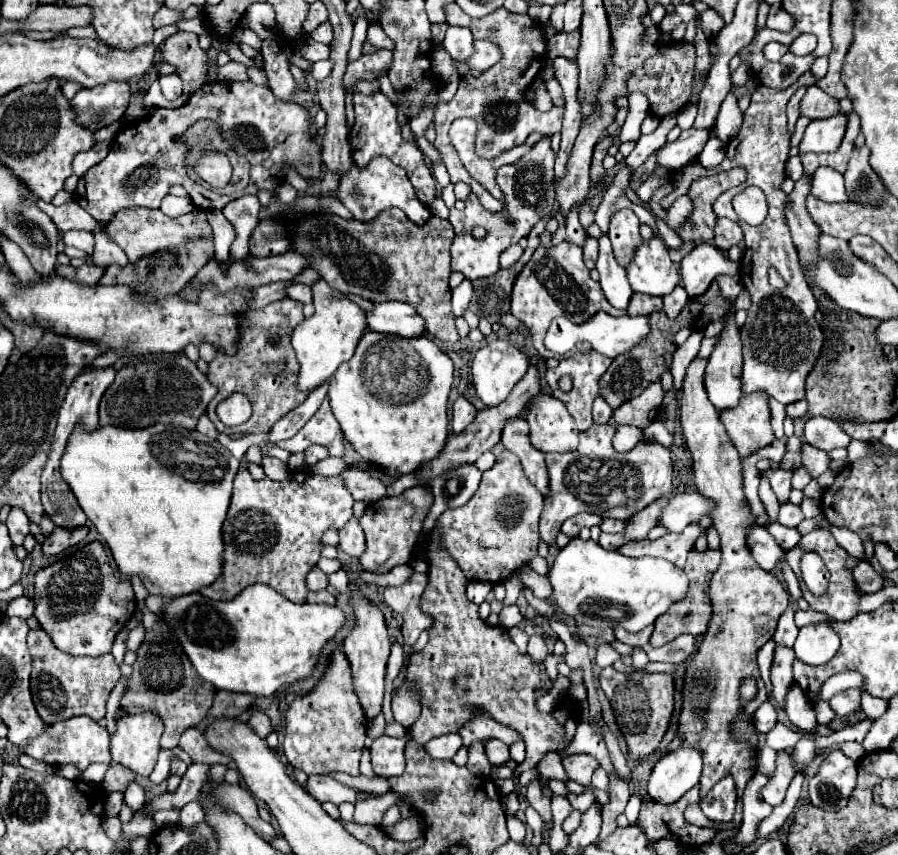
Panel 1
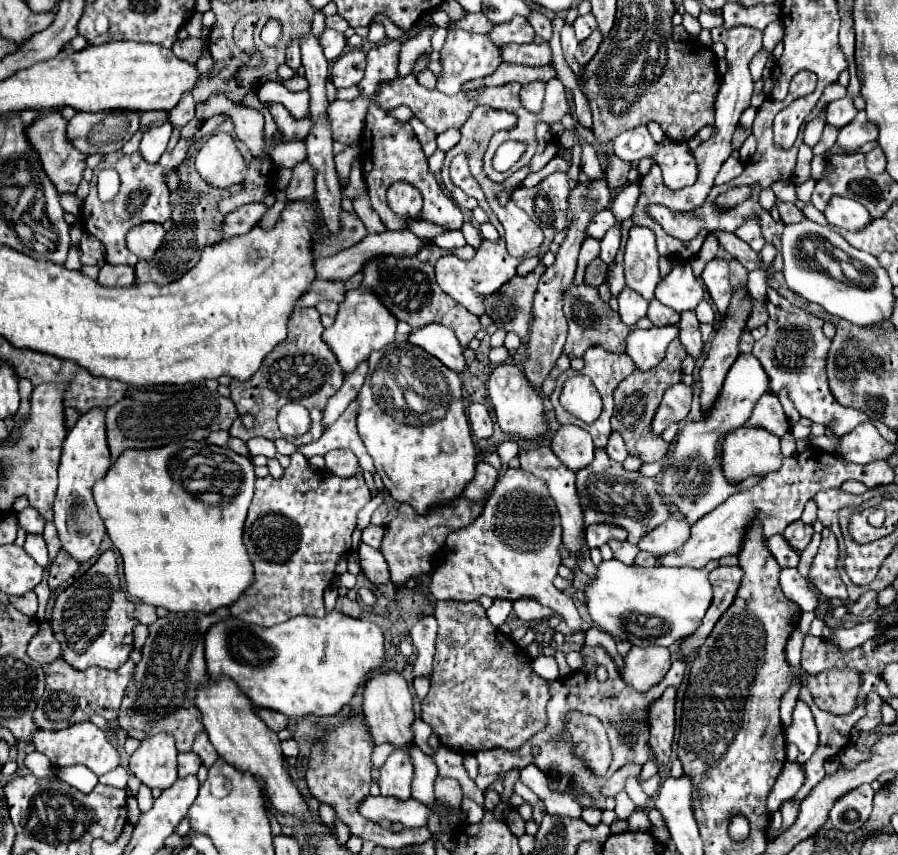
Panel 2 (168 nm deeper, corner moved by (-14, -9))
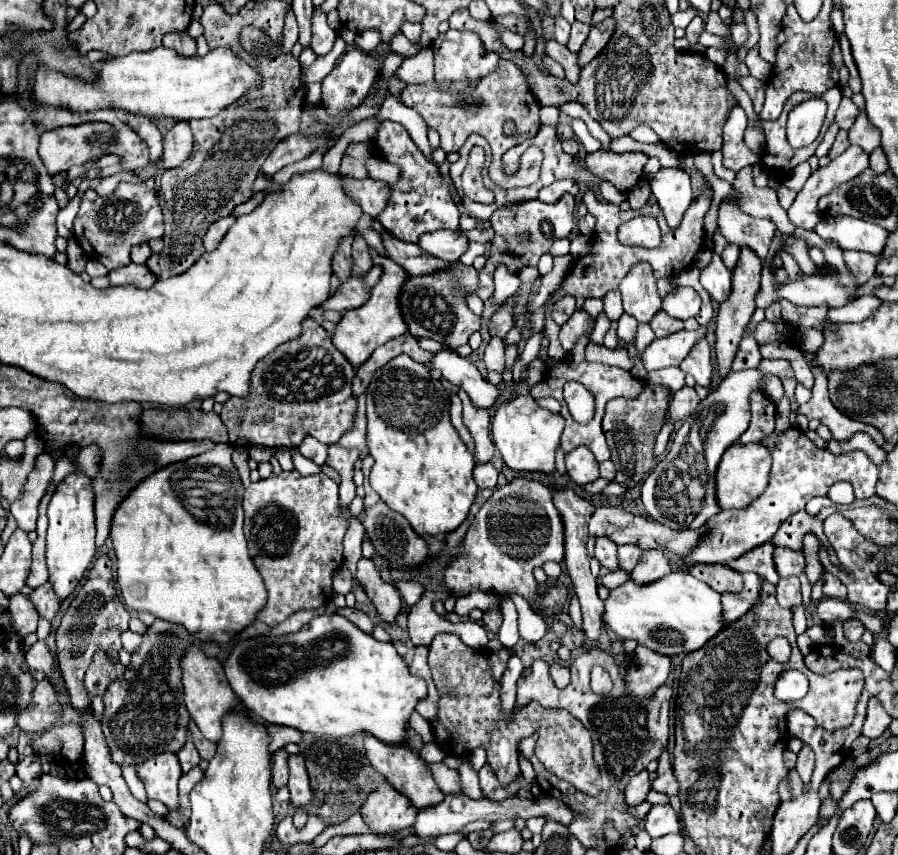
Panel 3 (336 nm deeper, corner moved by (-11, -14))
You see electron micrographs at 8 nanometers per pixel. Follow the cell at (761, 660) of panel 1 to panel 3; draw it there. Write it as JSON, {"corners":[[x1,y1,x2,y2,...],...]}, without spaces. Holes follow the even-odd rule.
{"corners":[[796,606,792,612,794,612,794,630,796,630,796,634,806,632,806,610,802,606]]}

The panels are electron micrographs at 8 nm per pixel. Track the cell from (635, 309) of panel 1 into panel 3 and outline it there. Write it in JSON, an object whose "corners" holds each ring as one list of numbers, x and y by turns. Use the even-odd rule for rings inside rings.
{"corners":[[660,310,660,312,652,318,650,326,652,326,656,338,664,338,664,336,670,336,670,334,674,334,674,332,680,332,680,330,684,328,684,322,676,320,676,318,670,318,664,310]]}

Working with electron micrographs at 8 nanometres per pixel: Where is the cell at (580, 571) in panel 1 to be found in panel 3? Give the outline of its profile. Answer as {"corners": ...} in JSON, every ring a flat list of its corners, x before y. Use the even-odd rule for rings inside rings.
{"corners":[[672,572,644,588,636,586,632,580,614,588,606,600,604,624,622,640,636,640,664,656,694,652,726,626,720,594,712,592,708,584,694,576,688,576,688,572]]}

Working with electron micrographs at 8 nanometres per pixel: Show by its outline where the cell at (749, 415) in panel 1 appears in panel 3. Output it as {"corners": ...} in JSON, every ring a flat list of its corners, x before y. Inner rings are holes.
{"corners":[[734,444,724,452,718,470,716,470,716,502,720,510,732,510,732,508,746,508,760,492,764,492,768,484,768,472,770,472,772,456,766,446,762,444]]}

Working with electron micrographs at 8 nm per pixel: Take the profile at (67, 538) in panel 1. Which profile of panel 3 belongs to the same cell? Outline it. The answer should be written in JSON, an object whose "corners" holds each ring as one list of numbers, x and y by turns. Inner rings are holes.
{"corners":[[48,582,42,584,40,588,32,590,28,598,34,604,38,616,44,618,44,620,48,620,48,622,52,622,52,618,58,612,58,604,56,604,56,596,52,596,52,588,48,588]]}

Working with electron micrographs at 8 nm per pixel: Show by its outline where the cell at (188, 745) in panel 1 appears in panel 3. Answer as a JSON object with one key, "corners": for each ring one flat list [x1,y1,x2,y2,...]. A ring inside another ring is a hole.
{"corners":[[190,720,188,730,192,732,192,738,194,738,194,744,196,744,200,756,206,758,206,760,212,760,212,756,214,756,214,752,216,752,216,744,210,742,210,740,206,740,206,738,200,734,200,730,198,730,198,726,196,726,194,720]]}

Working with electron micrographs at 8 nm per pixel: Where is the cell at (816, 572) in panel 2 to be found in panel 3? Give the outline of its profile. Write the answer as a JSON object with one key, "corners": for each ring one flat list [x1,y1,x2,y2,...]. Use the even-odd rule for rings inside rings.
{"corners":[[830,574,824,578,822,592,824,592,826,598,846,598,846,586,838,578,834,578]]}

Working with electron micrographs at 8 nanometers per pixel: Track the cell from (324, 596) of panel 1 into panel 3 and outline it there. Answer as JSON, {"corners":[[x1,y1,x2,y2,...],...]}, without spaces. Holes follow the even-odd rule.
{"corners":[[338,608,338,614,340,614,340,616,344,616,344,618,348,618,348,620,350,620,352,624,356,624,360,630,364,630,364,632,372,634,374,624,372,624,372,620,370,620,364,612,354,610,354,608]]}

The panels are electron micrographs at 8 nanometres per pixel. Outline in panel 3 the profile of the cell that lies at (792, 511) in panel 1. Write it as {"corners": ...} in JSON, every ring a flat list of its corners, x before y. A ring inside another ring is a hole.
{"corners":[[774,548,774,564,780,578,800,576,804,572,804,554,788,548]]}

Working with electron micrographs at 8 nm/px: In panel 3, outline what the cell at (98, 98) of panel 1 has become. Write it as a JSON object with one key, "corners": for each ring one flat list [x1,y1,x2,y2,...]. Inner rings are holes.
{"corners":[[82,124,76,128,56,128,56,132,42,132,38,154,48,174,56,176,56,174,68,172,70,166,94,162,94,158,104,154,104,148,108,146,106,142,110,136,112,136,112,128,108,124]]}

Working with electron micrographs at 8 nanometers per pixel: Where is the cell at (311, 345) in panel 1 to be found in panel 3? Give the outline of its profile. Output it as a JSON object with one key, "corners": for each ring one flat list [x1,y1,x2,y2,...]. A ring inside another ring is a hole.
{"corners":[[390,258,380,260,380,264,384,266,384,274,382,274,380,282,372,288,370,300,362,308,348,310,342,316,342,320,338,322,336,332,332,336,334,346,352,364,356,364,354,368,358,368,358,364,364,364,378,346,382,346,390,338,396,338,396,336,402,336,404,332,408,332,408,328,404,324,404,318,400,314,400,292,402,292,402,286,404,286,406,278,408,278,408,272,402,266,398,266,396,262,392,262]]}

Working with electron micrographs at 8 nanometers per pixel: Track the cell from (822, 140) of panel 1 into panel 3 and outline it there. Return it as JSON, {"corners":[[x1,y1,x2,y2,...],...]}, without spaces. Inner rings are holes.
{"corners":[[860,112,860,116,856,118,854,126,850,128,850,142,858,144,864,152,872,152,874,148,880,146,880,130,876,130,872,124,868,126,868,118,866,112]]}

